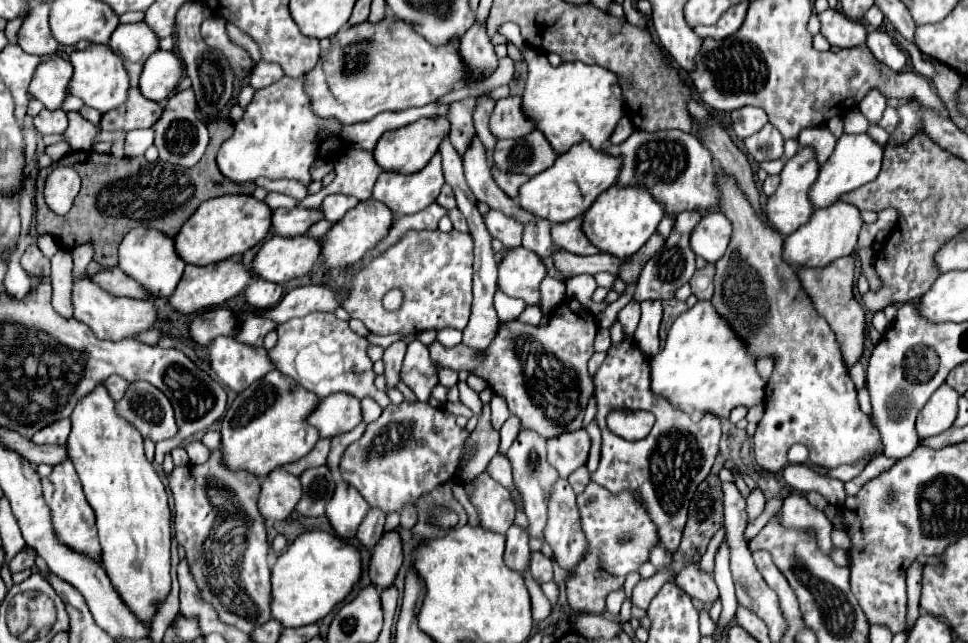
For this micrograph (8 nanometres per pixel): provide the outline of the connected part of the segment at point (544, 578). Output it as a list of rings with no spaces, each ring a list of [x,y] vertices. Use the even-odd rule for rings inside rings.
[[[531,552],[531,574],[535,582],[551,582],[553,578],[553,566],[551,560],[543,552]]]

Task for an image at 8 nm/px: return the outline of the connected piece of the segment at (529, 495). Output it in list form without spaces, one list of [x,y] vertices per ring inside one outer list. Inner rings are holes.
[[[521,430],[517,440],[507,452],[507,458],[513,464],[513,480],[515,488],[519,490],[523,498],[523,510],[529,520],[529,536],[531,538],[543,538],[543,528],[547,524],[547,504],[549,504],[549,490],[559,480],[557,470],[547,464],[547,452],[545,452],[545,438],[537,436],[535,432]]]

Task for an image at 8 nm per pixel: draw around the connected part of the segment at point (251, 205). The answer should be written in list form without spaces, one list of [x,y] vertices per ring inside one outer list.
[[[225,194],[203,202],[197,212],[183,224],[177,238],[177,254],[187,264],[205,266],[221,262],[231,256],[239,256],[263,242],[271,230],[273,210],[251,194]]]

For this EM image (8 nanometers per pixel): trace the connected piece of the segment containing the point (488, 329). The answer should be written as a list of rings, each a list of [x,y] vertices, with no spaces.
[[[445,138],[441,142],[439,152],[443,156],[445,182],[453,186],[453,192],[455,192],[455,198],[457,198],[457,208],[461,210],[461,214],[465,216],[465,220],[469,224],[469,234],[473,236],[473,246],[475,246],[475,262],[473,262],[473,308],[471,308],[471,320],[469,320],[467,328],[463,330],[463,344],[469,346],[469,348],[473,348],[473,350],[477,350],[477,352],[483,352],[491,344],[491,340],[495,338],[497,328],[499,328],[499,318],[497,318],[497,312],[493,308],[493,294],[497,290],[497,262],[495,262],[495,252],[491,248],[493,236],[489,234],[489,230],[485,226],[485,220],[483,220],[483,216],[477,210],[477,200],[475,200],[473,192],[467,186],[461,158],[457,156],[455,148],[449,144],[449,138]]]

